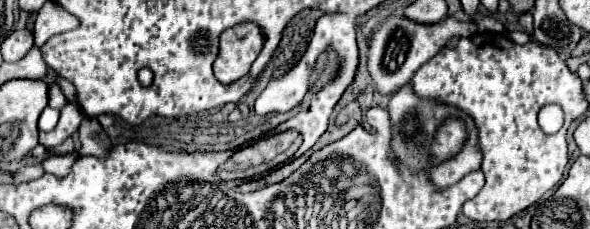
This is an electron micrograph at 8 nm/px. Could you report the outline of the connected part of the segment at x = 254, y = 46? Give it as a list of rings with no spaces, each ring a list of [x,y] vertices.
[[[254,23],[236,25],[220,37],[220,53],[214,61],[214,75],[220,83],[244,77],[262,49],[262,31]]]

